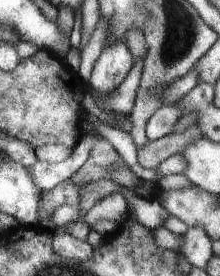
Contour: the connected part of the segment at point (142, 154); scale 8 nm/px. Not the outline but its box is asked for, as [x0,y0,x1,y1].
[137,123,204,169]

